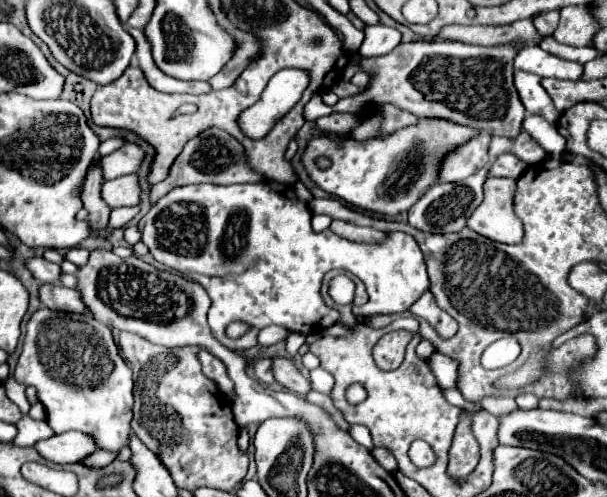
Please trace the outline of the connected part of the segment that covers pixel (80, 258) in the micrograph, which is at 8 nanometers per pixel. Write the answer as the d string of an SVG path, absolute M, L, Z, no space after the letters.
M74 247L74 249L70 249L70 251L68 251L66 259L68 259L68 261L72 261L72 263L76 263L78 267L82 267L82 265L88 261L88 255L90 255L90 251L88 251L88 249Z

